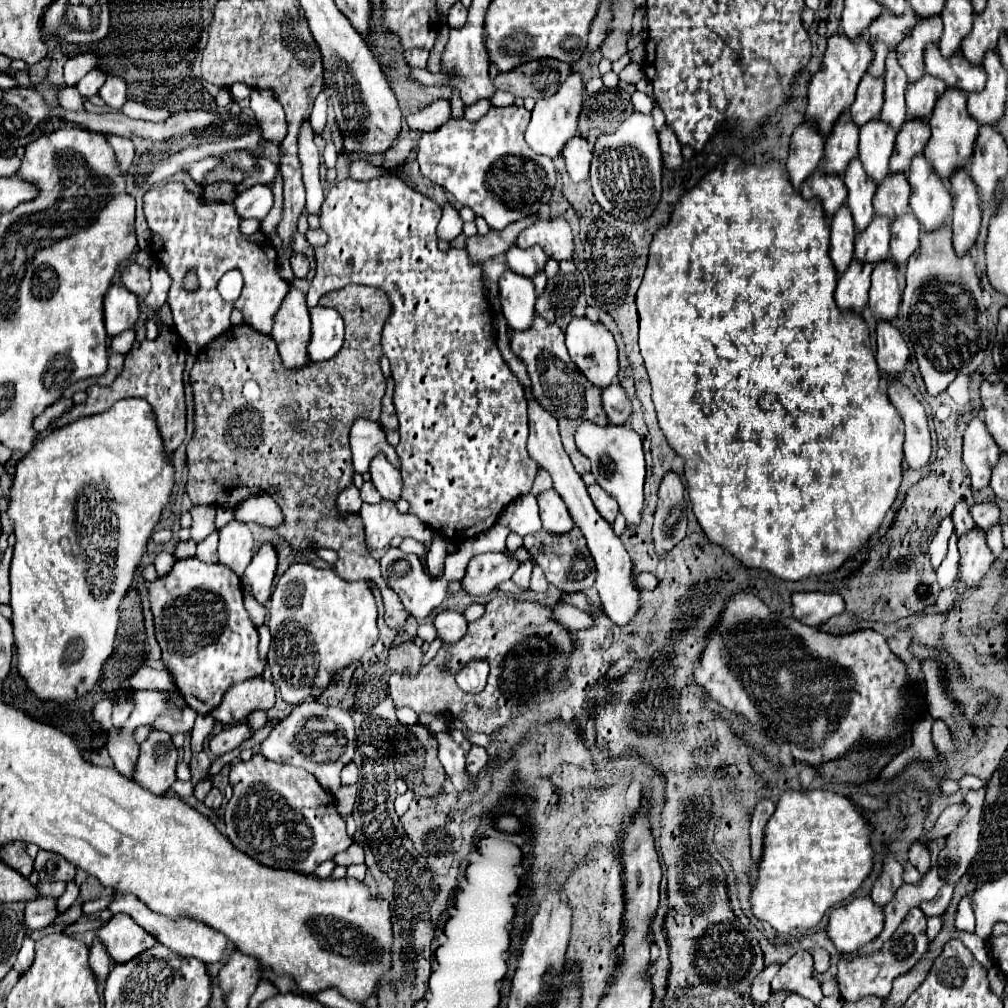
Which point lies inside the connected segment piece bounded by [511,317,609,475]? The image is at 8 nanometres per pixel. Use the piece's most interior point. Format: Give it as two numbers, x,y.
556,383

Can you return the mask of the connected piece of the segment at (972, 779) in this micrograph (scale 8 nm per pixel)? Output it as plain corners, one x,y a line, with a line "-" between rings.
965,775
962,778
957,781
959,783
959,787
961,789
971,789
971,790
977,790
981,789
985,783
983,783
983,780
981,780
979,777
975,775

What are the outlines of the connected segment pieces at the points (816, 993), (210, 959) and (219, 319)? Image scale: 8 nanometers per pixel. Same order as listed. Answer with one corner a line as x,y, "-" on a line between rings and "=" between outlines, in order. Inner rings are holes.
811,953
793,955
787,963
781,965
781,971
771,981
771,989
797,993
817,1005
824,995
819,981
813,975
815,975
815,967
=
117,893
115,899
113,899
113,903
109,905
109,911
111,913
127,913
127,915
131,915
137,925
141,925
159,943
163,943
165,947
169,947
173,953
177,953
181,957
195,957
195,959
201,959
203,963
217,963
225,955
225,947
227,947
225,935
221,935
221,933
213,931
211,927
205,927
203,923
193,921
193,919
167,919
167,917
151,911
145,903
141,903
133,895
121,895
121,893
=
169,181
145,193
143,209
151,229
149,251
153,259
159,261
173,279
167,303
173,311
175,329
185,343
205,347
205,343
217,339
221,331
229,329
229,315
233,307
237,307
243,313
245,325
267,335
271,333
273,313
277,313
289,289
289,283
281,279
281,275
277,273
277,253
273,245
267,241
265,251
259,241
255,241
249,235
241,235
241,215
237,215
233,203
207,201
203,199
203,195
191,193
183,183
-
189,269
197,271
197,293
187,293
181,287
183,275
-
231,269
239,269
245,281
241,297
233,305
225,303
217,293
219,279
223,277
223,273

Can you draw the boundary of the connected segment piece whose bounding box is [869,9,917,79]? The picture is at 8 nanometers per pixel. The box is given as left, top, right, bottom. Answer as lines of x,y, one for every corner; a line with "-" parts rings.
905,9
901,17
893,15
891,11
883,11
873,25
869,27
869,45
873,51
873,61
869,67
869,75
883,77
885,75
885,59
889,51
893,51
905,35
911,35
913,27
917,25
917,17
913,9

